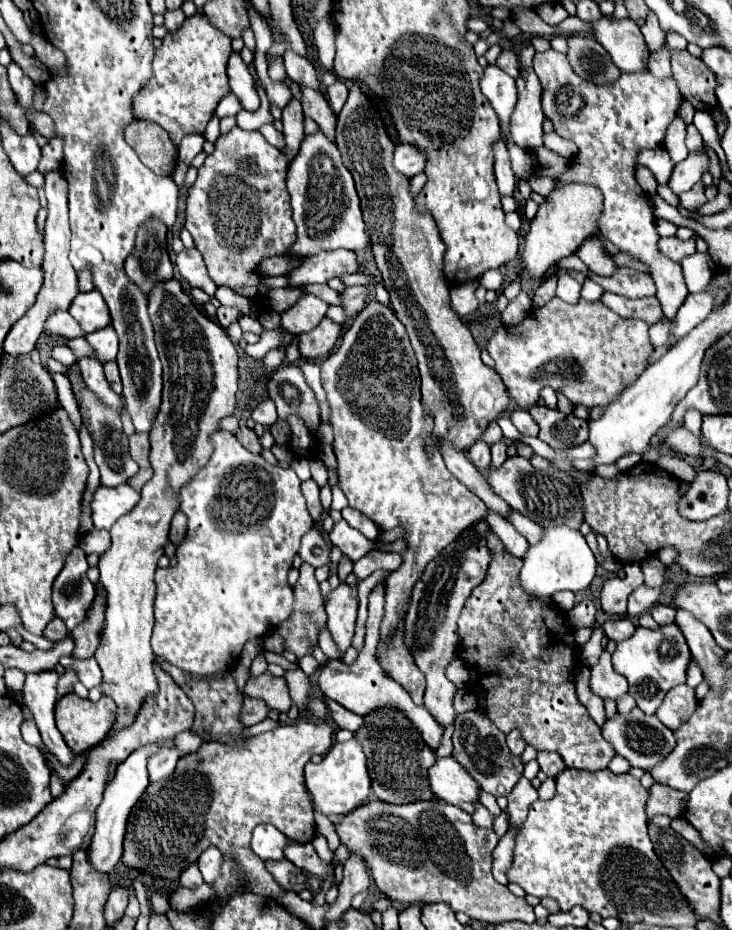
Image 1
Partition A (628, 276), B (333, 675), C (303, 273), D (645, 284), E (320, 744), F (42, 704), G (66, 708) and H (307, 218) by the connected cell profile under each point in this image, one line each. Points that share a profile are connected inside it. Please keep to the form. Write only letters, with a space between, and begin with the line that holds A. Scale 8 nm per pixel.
A D
B
C
E
F
G
H

